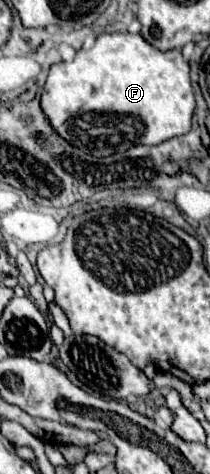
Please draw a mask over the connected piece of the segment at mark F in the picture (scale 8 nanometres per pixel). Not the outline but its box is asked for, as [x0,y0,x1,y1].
[42,33,194,157]

